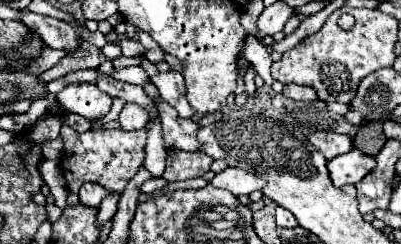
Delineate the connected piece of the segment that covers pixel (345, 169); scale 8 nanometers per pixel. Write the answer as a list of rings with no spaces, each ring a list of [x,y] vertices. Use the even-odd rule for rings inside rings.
[[[354,146],[348,154],[332,158],[328,162],[328,172],[334,186],[344,186],[344,184],[358,184],[368,172],[372,172],[374,166],[376,160]]]

